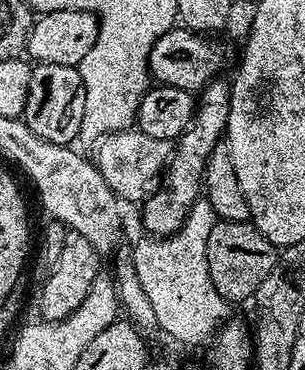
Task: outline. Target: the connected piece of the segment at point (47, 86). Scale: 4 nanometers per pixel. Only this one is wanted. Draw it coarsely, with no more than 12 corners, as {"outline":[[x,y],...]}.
{"outline":[[35,63],[21,120],[44,141],[79,139],[78,67]]}

